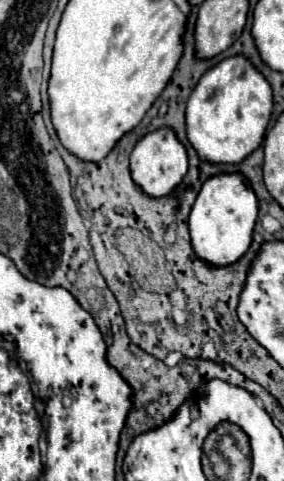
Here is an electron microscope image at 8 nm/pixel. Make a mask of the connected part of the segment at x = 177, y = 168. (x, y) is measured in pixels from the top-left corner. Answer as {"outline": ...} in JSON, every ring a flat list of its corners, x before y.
{"outline":[[159,128,155,132,149,132,135,144,131,152,131,176,135,184,139,184,149,196,159,198,171,194,185,174,187,174,187,150,175,136,173,128]]}

